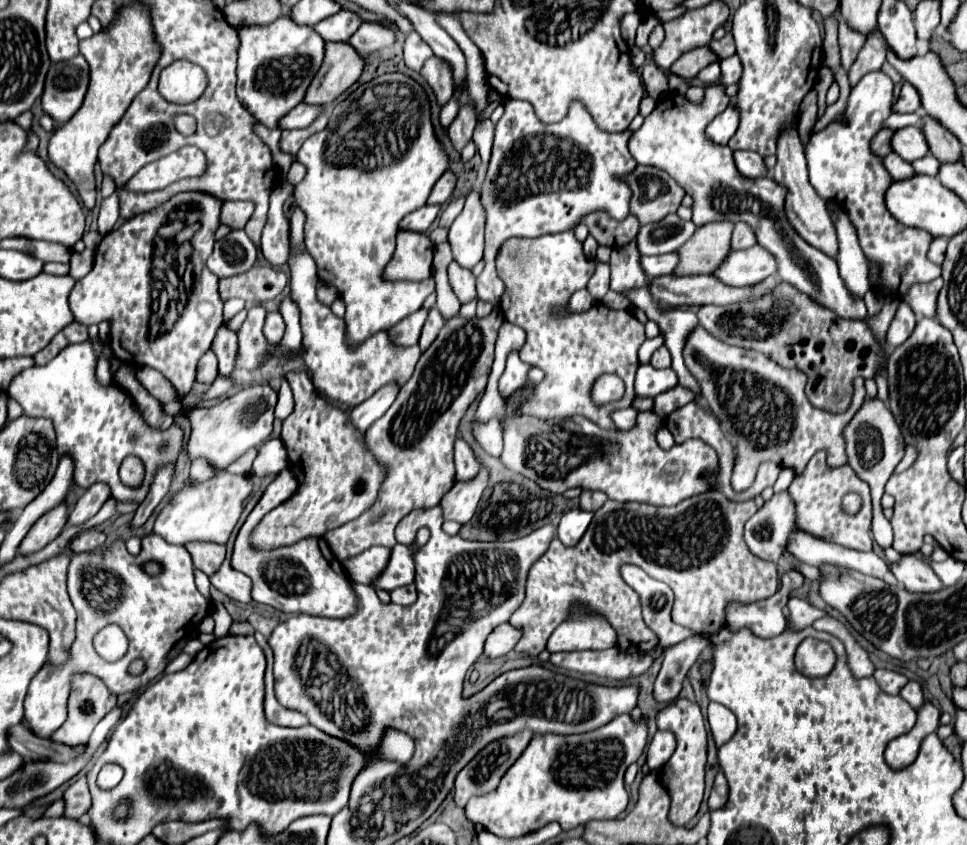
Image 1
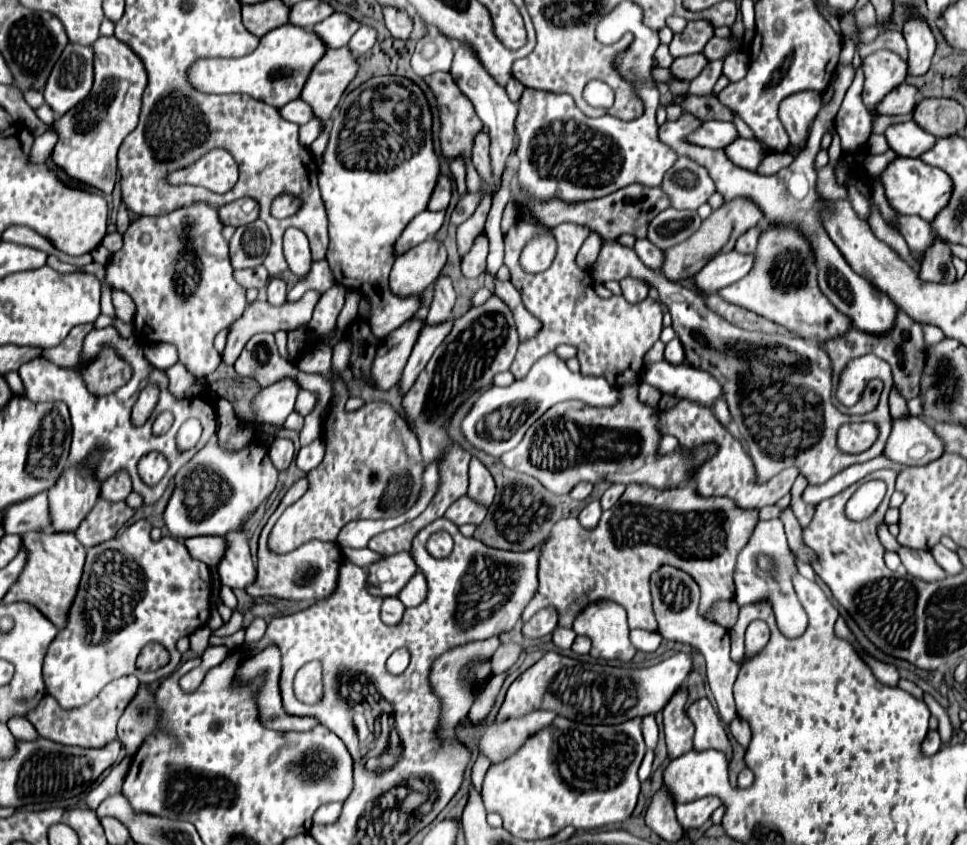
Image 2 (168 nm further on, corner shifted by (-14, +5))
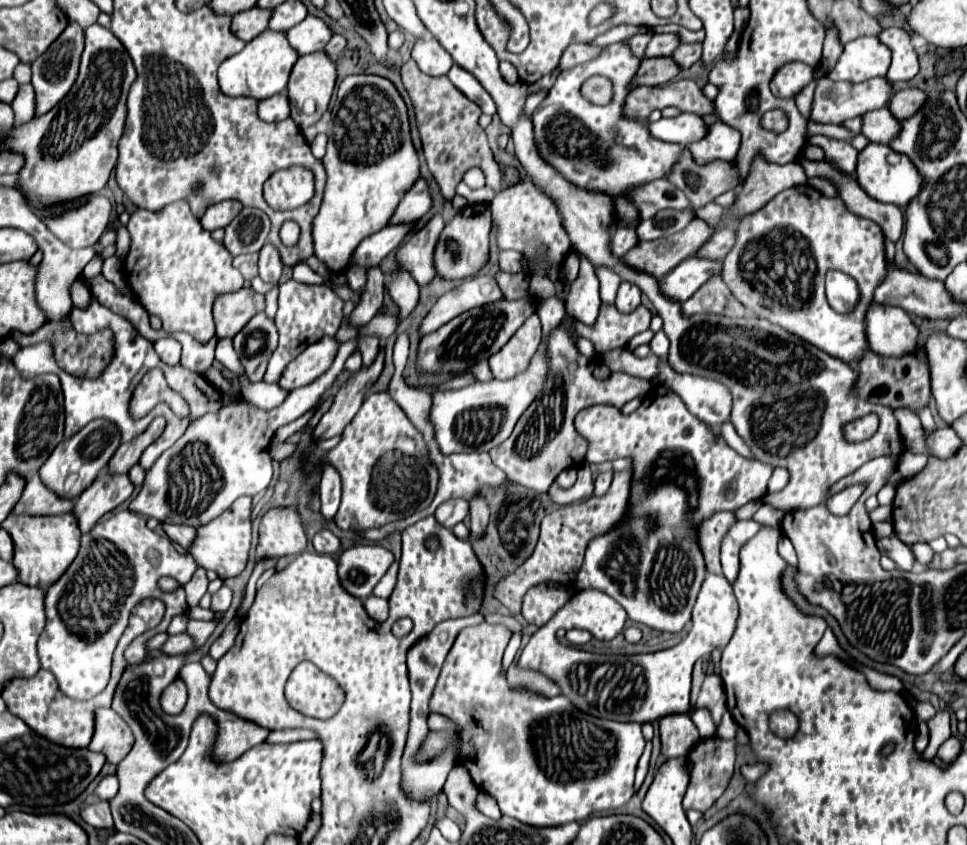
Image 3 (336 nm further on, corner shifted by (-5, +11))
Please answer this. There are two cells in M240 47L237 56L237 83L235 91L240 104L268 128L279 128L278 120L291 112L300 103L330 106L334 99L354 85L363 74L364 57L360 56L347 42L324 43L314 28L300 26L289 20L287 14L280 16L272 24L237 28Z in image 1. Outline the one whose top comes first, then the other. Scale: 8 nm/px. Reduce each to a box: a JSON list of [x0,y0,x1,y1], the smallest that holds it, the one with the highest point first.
[[235,14,325,128],[303,42,365,106]]

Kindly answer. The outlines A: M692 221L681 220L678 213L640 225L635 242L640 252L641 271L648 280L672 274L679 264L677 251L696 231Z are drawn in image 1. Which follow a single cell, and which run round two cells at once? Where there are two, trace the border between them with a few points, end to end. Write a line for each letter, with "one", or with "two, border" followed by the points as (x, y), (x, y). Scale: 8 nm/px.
A: two, border (676, 252), (658, 254), (641, 255)

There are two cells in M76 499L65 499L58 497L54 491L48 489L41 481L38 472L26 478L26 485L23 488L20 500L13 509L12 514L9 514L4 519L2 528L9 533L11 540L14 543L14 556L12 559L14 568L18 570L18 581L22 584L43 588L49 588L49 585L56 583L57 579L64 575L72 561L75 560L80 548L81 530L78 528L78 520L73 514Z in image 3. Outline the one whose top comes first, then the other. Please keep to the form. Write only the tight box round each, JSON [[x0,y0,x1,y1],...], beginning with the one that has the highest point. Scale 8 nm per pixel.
[[12,472,76,516],[1,513,82,589]]

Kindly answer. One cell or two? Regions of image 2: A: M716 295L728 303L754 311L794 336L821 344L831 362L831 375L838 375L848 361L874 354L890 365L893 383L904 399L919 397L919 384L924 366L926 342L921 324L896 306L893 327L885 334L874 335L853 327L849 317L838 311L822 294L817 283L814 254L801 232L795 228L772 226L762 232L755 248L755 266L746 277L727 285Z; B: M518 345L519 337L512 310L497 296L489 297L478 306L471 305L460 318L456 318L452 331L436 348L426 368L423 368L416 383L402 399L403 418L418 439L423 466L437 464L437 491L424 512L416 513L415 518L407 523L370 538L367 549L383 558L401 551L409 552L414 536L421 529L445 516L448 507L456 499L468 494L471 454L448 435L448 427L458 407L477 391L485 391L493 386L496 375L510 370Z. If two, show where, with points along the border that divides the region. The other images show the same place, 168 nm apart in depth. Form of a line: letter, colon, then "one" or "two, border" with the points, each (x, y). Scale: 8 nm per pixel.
A: two, border (851, 326), (841, 334), (827, 338), (820, 343)
B: one

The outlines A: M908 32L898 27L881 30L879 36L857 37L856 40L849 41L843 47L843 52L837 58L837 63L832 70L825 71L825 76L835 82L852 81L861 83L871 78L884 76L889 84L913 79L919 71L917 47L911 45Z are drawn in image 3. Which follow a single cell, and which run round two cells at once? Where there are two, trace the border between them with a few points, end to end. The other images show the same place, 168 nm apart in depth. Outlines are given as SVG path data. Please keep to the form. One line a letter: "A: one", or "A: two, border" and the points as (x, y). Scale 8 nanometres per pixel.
A: two, border (878, 36), (891, 53), (888, 68), (884, 75)

